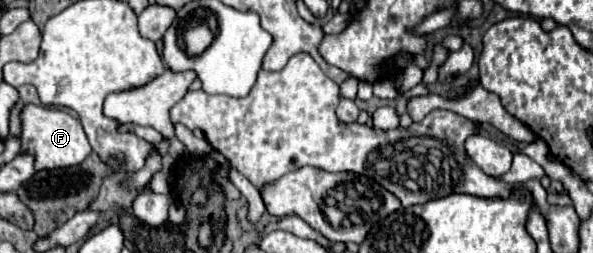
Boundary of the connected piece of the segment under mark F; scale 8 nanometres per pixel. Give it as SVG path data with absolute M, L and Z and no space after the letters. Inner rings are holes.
M25 106L23 114L23 130L21 130L21 146L25 154L35 156L37 170L53 170L53 168L69 168L79 166L89 154L91 144L85 136L85 130L77 118L63 110L53 110L45 106Z

